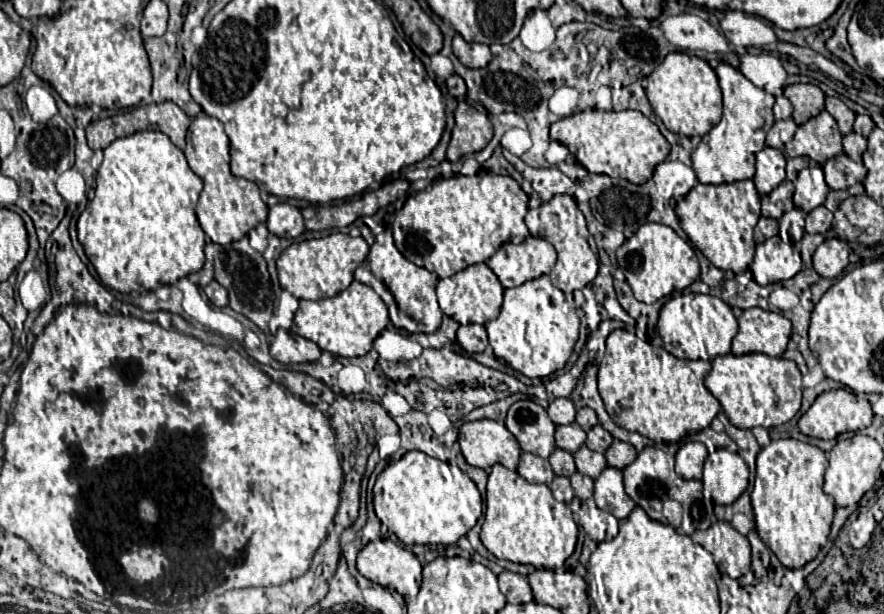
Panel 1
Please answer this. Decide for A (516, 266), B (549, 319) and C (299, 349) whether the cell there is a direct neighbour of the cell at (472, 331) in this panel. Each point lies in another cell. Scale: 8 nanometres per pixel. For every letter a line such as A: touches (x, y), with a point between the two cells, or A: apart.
A: apart
B: touches (487, 336)
C: apart

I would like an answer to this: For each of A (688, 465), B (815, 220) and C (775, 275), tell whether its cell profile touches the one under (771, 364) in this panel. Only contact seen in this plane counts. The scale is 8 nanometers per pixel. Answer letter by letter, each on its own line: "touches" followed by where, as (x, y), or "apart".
A: apart
B: apart
C: apart

